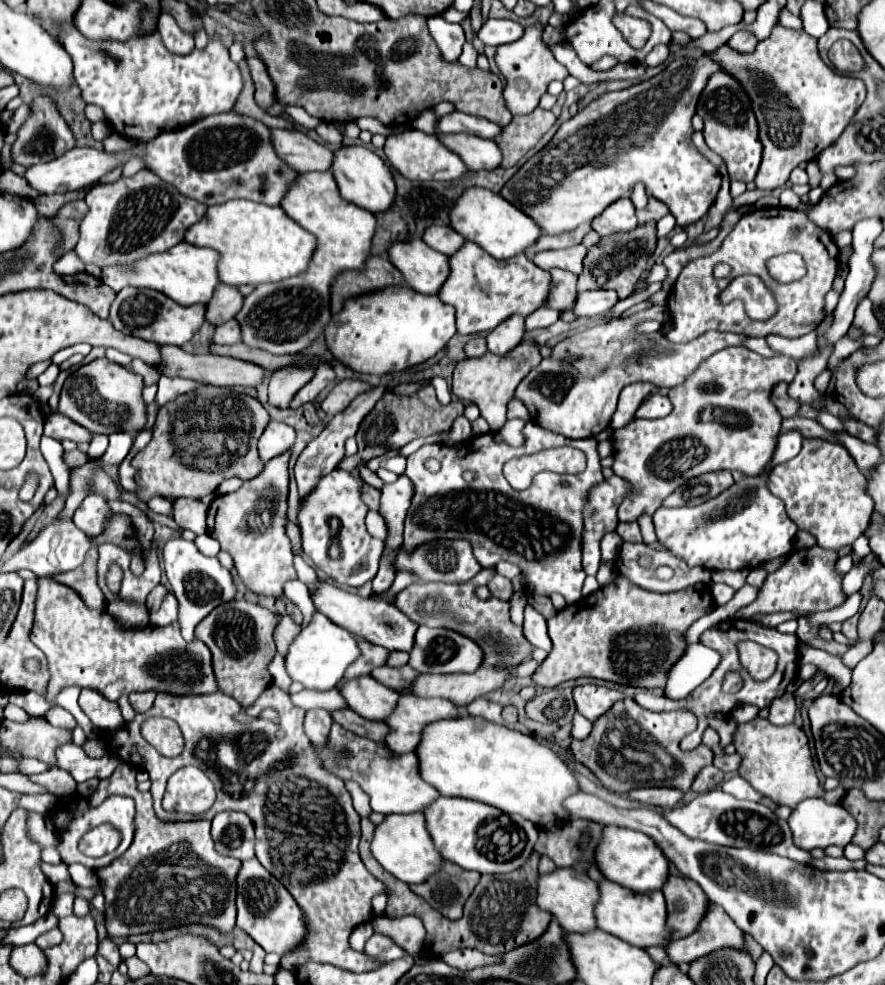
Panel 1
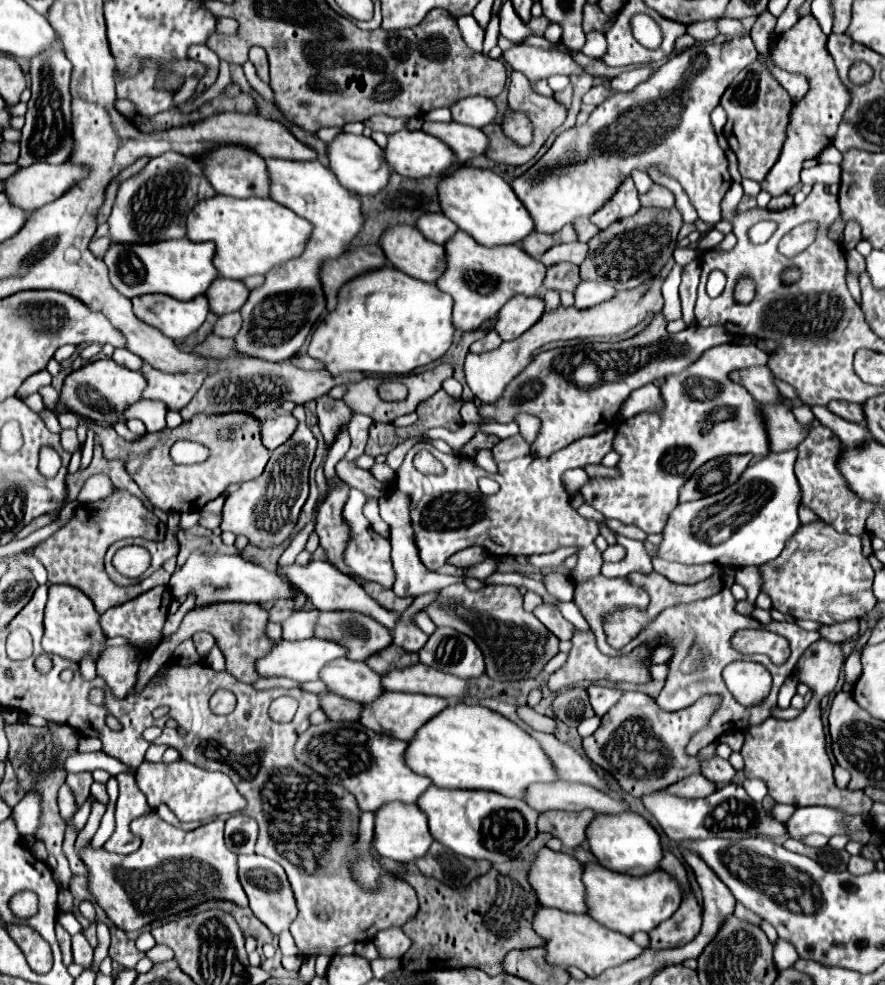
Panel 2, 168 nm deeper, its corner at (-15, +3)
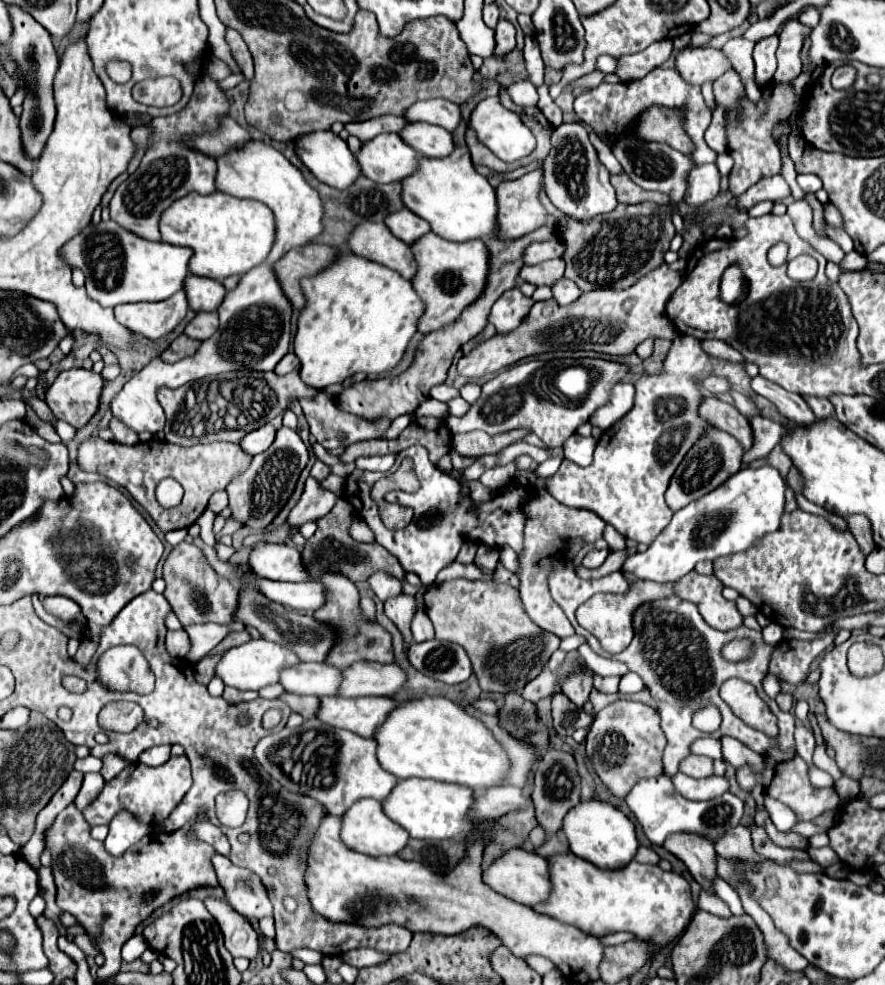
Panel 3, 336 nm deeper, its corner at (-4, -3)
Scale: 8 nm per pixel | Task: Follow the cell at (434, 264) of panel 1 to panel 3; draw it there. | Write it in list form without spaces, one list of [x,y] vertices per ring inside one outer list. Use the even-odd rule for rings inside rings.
[[[361,223],[347,243],[357,257],[385,265],[409,281],[417,273],[417,261],[411,247],[393,237],[385,223]]]

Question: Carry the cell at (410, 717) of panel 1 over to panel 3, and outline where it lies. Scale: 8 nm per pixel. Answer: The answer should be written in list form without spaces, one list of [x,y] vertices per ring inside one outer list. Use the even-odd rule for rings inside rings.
[[[321,697],[317,719],[361,737],[373,737],[389,713],[399,705],[399,701],[389,697]]]

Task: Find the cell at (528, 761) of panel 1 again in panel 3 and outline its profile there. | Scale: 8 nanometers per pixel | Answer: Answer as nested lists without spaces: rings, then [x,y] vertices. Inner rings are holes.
[[[425,697],[397,707],[373,737],[385,771],[399,779],[419,777],[465,785],[473,791],[501,787],[511,761],[493,733],[447,697]]]

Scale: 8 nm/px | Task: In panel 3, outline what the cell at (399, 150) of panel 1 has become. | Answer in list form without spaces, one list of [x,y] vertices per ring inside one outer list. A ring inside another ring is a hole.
[[[381,133],[365,141],[355,155],[361,163],[361,173],[377,183],[403,181],[419,169],[421,159],[421,155],[397,133]]]

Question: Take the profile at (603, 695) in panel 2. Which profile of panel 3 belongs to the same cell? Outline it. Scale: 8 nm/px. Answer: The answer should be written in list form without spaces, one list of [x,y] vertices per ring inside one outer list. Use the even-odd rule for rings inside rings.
[[[575,673],[563,683],[563,693],[579,707],[583,707],[589,701],[591,689],[593,689],[593,681],[589,673]]]

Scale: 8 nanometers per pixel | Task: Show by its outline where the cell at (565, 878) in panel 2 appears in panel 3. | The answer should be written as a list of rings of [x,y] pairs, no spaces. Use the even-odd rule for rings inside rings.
[[[509,849],[507,853],[503,853],[503,857],[499,857],[483,873],[483,881],[497,893],[501,893],[517,903],[529,905],[529,907],[535,907],[537,903],[547,901],[549,893],[551,893],[551,873],[549,873],[547,859],[543,859],[537,853],[525,851],[525,849]]]

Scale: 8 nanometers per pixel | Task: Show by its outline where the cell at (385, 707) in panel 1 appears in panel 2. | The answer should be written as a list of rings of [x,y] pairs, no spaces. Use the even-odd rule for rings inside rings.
[[[346,657],[326,663],[320,671],[320,681],[324,681],[328,691],[356,703],[372,703],[372,699],[382,695],[380,675],[370,671],[366,663],[350,661]]]

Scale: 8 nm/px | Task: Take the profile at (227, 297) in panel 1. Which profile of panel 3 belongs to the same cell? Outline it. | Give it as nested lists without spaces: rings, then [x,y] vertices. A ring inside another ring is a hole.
[[[189,275],[185,279],[185,293],[189,307],[197,313],[217,311],[221,301],[225,299],[225,287],[219,281],[199,275]]]

